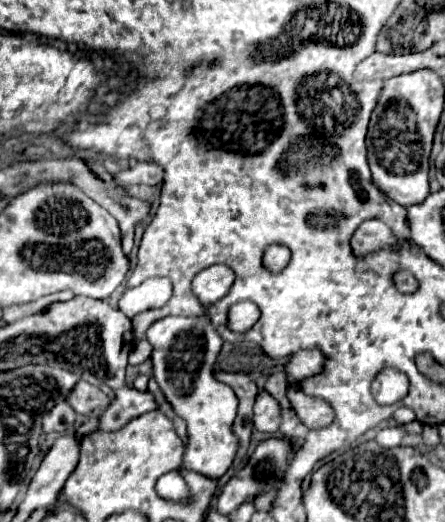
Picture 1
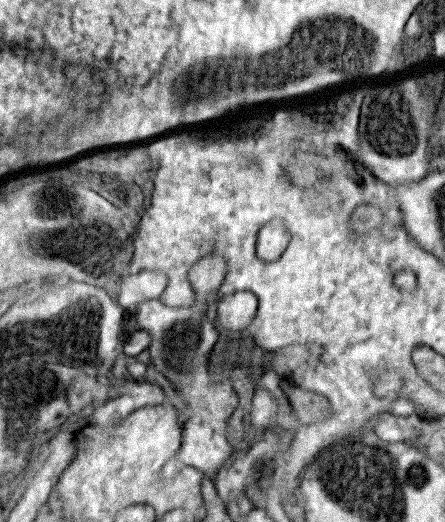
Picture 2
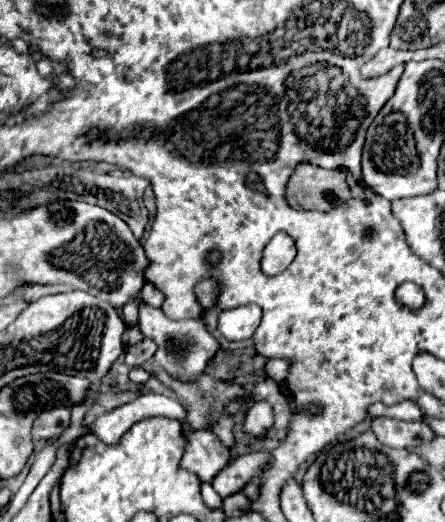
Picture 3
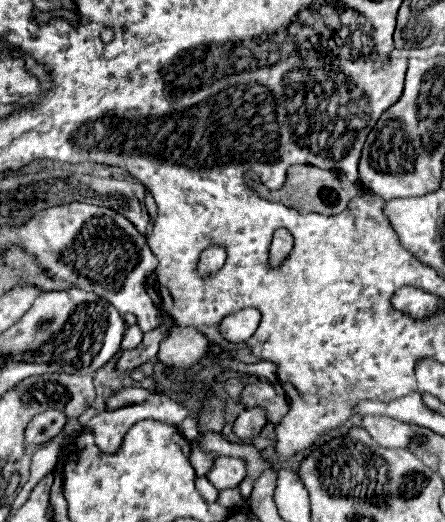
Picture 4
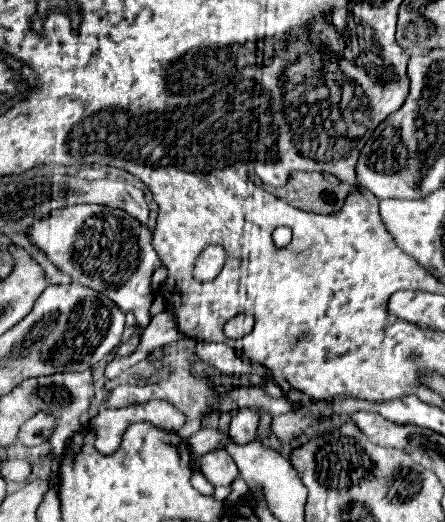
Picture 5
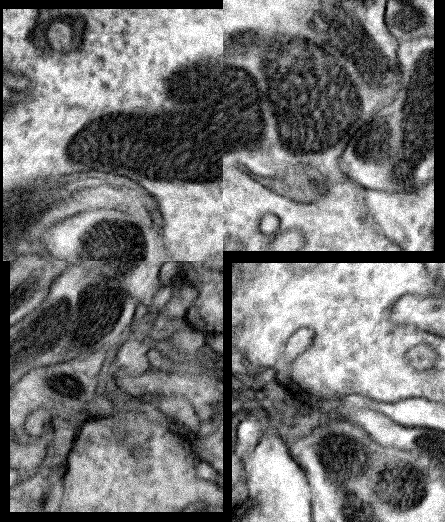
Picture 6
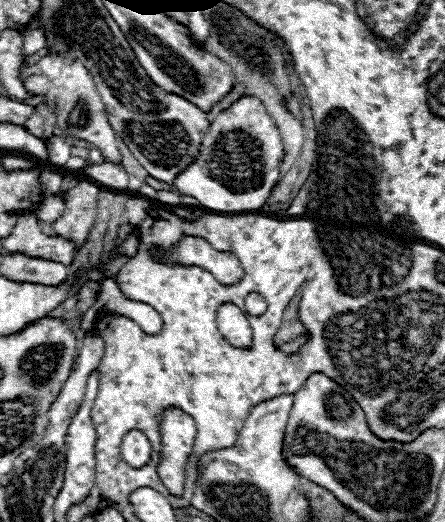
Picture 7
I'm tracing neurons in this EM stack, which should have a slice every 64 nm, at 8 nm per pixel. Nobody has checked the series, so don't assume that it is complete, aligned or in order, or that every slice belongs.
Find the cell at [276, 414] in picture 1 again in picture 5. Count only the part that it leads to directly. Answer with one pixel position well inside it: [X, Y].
[244, 428]

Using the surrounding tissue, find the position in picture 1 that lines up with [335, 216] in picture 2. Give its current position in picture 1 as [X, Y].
[340, 233]

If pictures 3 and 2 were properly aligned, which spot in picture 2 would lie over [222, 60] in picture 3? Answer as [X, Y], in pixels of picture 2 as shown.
[227, 76]

